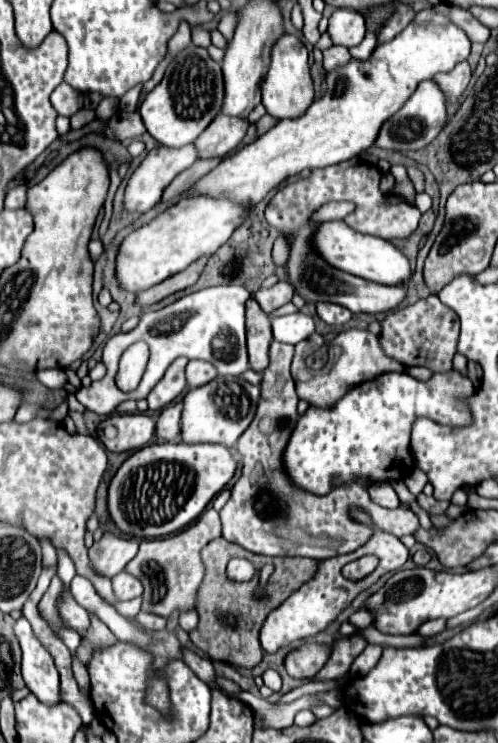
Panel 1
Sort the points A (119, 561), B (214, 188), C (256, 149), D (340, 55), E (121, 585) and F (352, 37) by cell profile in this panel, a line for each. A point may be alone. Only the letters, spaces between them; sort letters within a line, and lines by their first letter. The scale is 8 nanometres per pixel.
A
B C
D
E
F

